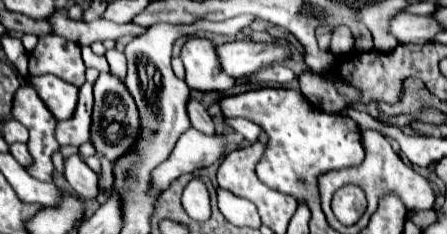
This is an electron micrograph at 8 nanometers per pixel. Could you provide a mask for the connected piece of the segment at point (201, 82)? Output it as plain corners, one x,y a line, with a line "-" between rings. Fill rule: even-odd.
189,37
187,43
181,49
181,61
185,65
185,81
191,89
199,89
199,91
227,91
235,85
235,79
229,77
223,69
221,63
217,61
217,45
211,39
203,39
203,37

